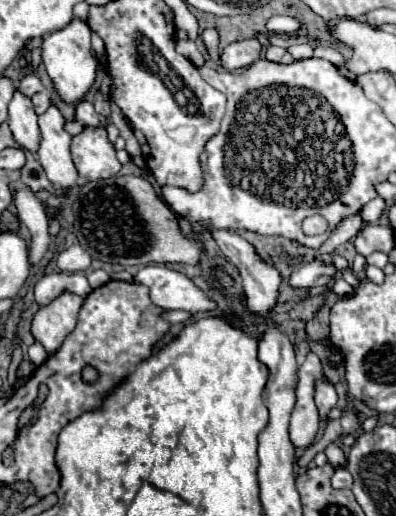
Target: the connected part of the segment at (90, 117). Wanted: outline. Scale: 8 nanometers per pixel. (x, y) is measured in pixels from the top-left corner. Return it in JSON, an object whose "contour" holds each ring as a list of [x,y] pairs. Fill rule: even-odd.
{"contour":[[[83,99],[81,103],[75,103],[75,121],[81,123],[83,127],[105,127],[105,117],[95,113],[91,101]]]}

